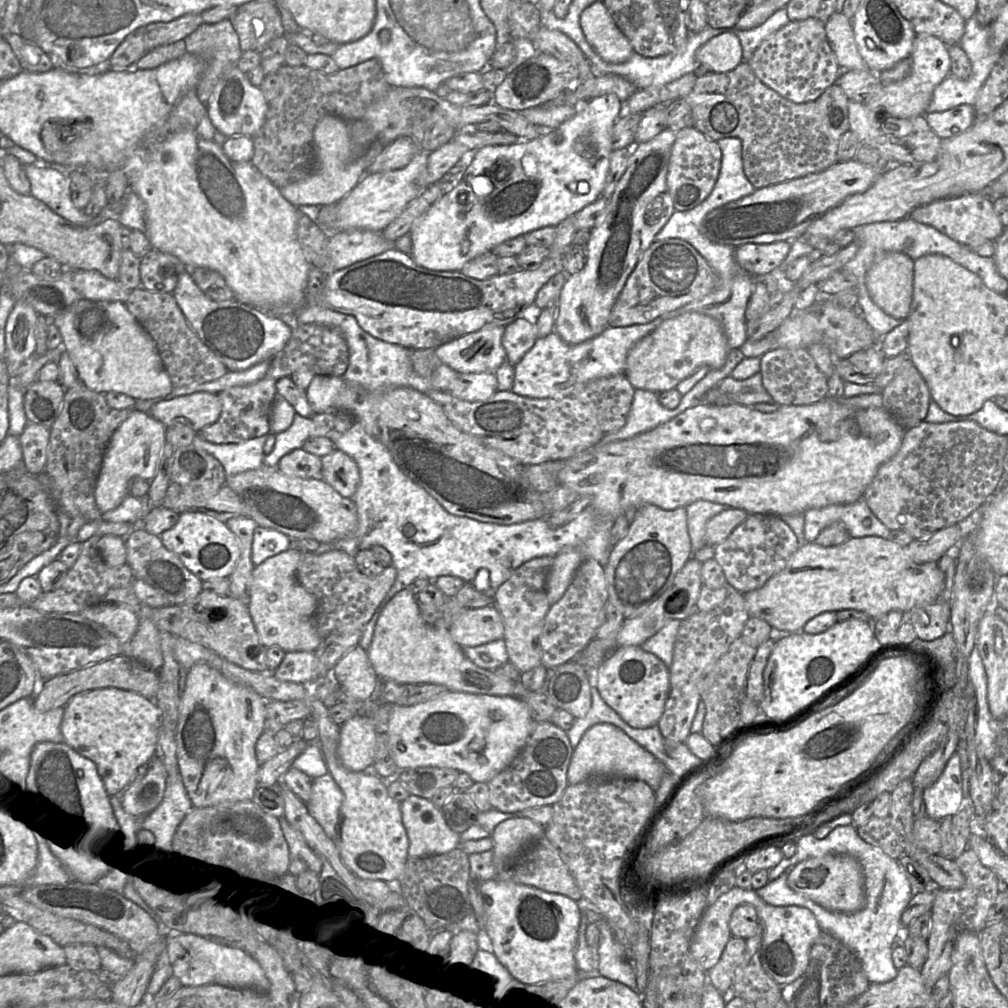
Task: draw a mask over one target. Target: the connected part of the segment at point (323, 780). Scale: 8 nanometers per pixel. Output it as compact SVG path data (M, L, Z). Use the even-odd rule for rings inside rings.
M329 773L312 779L307 811L333 841L342 800L343 794Z

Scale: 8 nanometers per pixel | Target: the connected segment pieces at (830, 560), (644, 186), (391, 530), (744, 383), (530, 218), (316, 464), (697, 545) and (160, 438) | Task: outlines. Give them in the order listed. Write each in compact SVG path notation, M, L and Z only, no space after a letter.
M878 536L849 538L841 545L823 547L814 542L799 545L786 567L770 578L766 584L743 594L750 617L766 621L781 632L803 632L804 625L823 612L855 609L867 614L872 620L898 610L907 613L913 608L939 599L943 589L943 577L937 562L915 563L903 547Z
M665 128L651 140L637 143L631 148L626 170L608 200L604 212L590 230L590 237L585 246L586 263L578 273L567 275L565 284L556 300L554 332L564 342L568 344L582 343L599 335L609 326L612 307L629 275L634 270L642 254L654 242L655 235L675 212L673 200L667 187L667 173L676 133L676 131Z
M354 418L352 426L344 433L336 432L333 428L323 428L323 431L327 432L327 437L334 442L337 449L347 453L355 460L360 471L360 483L352 497L357 507L357 528L347 537L330 543L333 544L333 548L342 547L346 553L371 549L375 545L383 546L390 552L392 566L397 570L393 586L363 629L358 646L366 651L371 645L375 625L386 604L396 593L407 588L409 584L417 579L428 579L433 582L440 576L451 575L473 585L477 572L480 569L485 569L489 572L490 585L489 589L481 592L493 598L494 592L509 579L513 570L533 558L554 558L563 549L578 549L585 558L592 558L603 567L608 561L611 550L610 533L614 518L598 513L591 505L588 505L573 521L558 528L551 527L548 518L511 525L499 525L455 516L447 512L435 498L400 470L388 448L369 435L361 421Z
M761 373L745 380L736 380L729 375L720 382L718 388L736 404L748 407L757 403L774 404L773 398L763 386Z
M615 94L598 96L580 104L572 118L550 133L515 144L489 145L473 151L459 181L412 225L413 260L430 270L460 271L466 262L492 251L498 244L542 227L555 228L564 219L594 202L606 185L613 151L612 129L622 109L623 101Z
M302 448L292 450L284 455L277 464L277 469L291 477L304 479L322 479L321 457Z
M698 500L685 507L688 535L692 553L706 546L706 524L720 512L731 507L705 500Z
M134 411L112 434L104 453L95 487L95 502L103 514L118 507L129 495L129 483L134 477L150 482L157 473L157 464L166 444L166 426L148 412Z

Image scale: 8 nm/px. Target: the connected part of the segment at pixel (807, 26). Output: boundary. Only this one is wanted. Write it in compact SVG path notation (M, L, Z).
M813 17L790 21L768 36L748 64L765 85L795 103L817 99L839 79L839 64L827 39L826 22Z

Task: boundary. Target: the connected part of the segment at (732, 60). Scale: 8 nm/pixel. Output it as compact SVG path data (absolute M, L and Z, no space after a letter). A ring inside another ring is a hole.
M723 32L704 43L697 50L696 59L710 72L725 73L743 61L742 46L733 32Z

